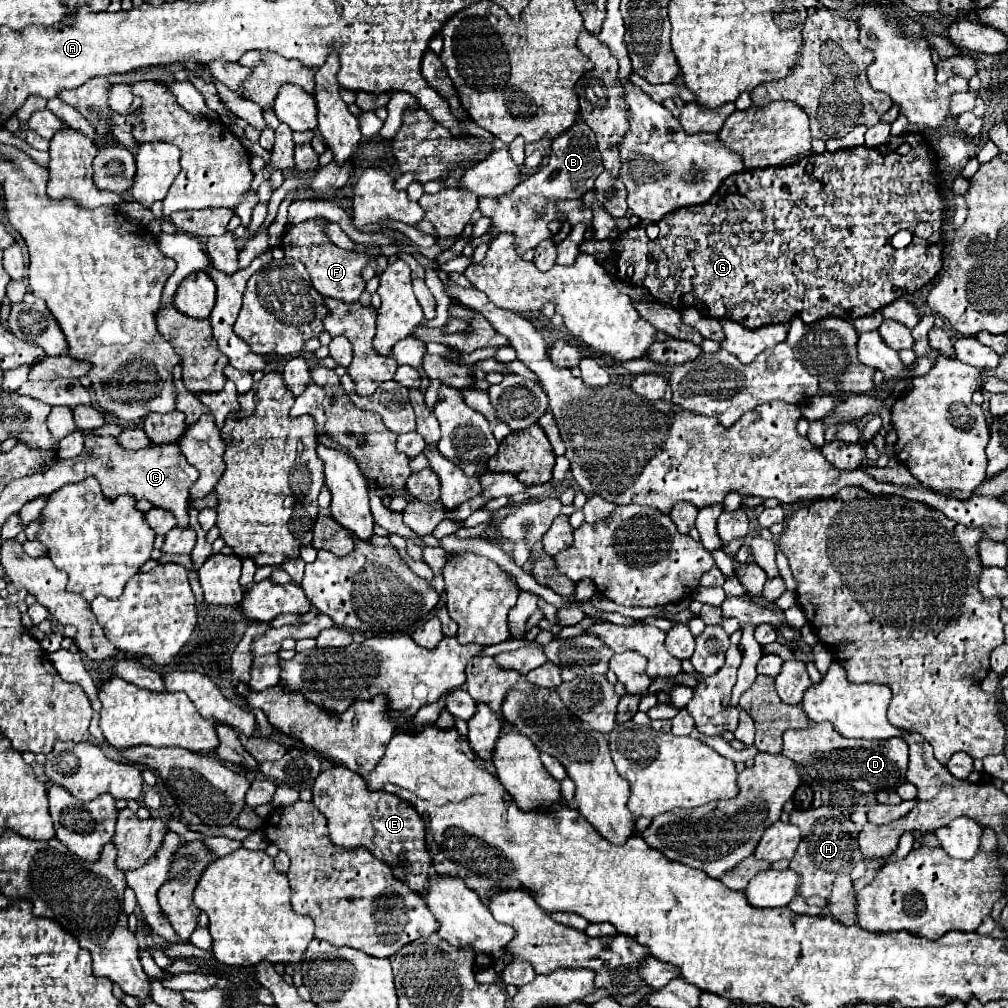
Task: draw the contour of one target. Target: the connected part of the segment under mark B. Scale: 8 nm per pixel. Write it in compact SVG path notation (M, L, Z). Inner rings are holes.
M579 119L569 131L559 135L551 145L551 155L547 165L541 165L531 177L527 177L513 193L501 197L479 197L481 215L491 219L489 233L495 239L499 233L515 235L517 255L523 255L529 249L535 249L539 241L549 239L549 221L565 221L565 215L555 207L557 201L581 199L587 191L593 189L595 177L603 171L601 155L593 131Z

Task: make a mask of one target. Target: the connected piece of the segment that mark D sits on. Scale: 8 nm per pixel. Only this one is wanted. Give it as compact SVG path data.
M809 723L805 729L785 731L781 755L797 763L797 771L809 787L829 787L835 781L849 781L861 793L895 791L901 783L905 783L909 761L907 743L903 739L889 739L887 743L845 739L831 723Z

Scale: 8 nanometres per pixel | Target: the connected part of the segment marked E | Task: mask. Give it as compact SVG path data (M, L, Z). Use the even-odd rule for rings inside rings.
M335 765L323 771L313 783L313 805L327 817L333 845L345 849L365 847L377 859L393 867L395 879L401 879L411 891L425 893L433 859L425 847L425 823L413 805L391 793L369 791L367 783L355 771Z

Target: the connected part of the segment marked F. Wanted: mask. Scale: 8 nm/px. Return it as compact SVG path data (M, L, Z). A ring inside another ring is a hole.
M309 219L299 225L291 225L283 233L283 251L285 257L301 261L313 281L313 287L323 295L323 297L333 297L345 303L359 301L361 293L365 291L365 281L361 279L361 269L369 263L369 255L355 253L355 251L345 251L333 245L327 235L323 233L325 219Z

